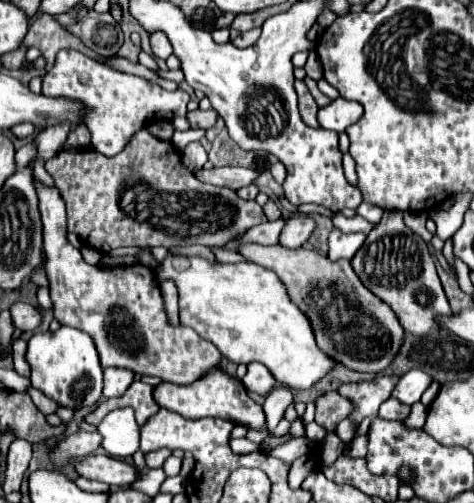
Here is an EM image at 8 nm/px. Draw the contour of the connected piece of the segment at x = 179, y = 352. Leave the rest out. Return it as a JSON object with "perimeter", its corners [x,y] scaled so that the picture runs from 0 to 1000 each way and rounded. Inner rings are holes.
{"perimeter":[[[70,356],[91,435],[95,539],[112,598],[112,630],[141,650],[175,654],[200,678],[213,730],[276,734],[285,746],[327,746],[361,761],[407,761],[458,730],[466,702],[399,650],[361,650],[348,630],[340,579],[323,535],[306,527],[184,527],[171,499],[141,475],[141,419],[120,372]]]}

